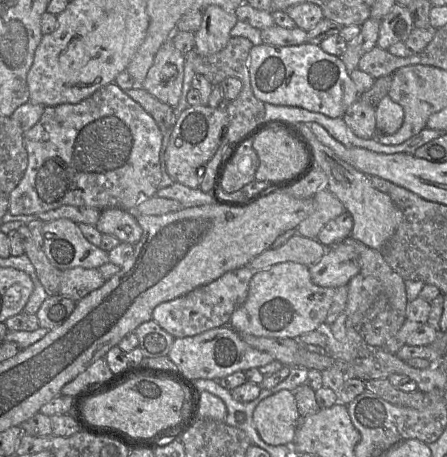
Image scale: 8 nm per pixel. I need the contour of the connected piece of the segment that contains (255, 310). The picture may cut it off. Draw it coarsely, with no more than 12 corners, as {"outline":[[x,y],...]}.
{"outline":[[291,261],[254,271],[229,323],[298,339],[325,328],[334,288]]}

